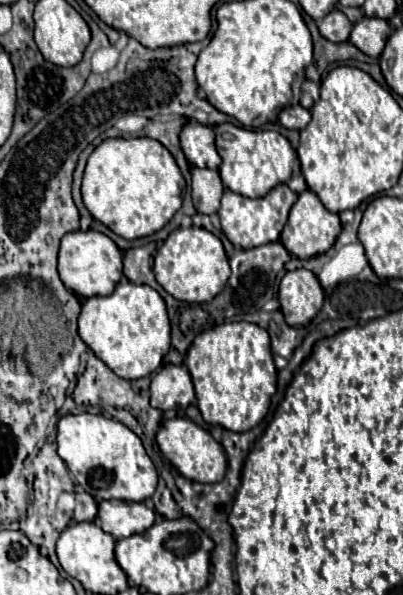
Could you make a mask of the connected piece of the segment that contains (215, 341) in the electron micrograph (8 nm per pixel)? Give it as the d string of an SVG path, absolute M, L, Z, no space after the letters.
M236 321L236 323L224 323L218 327L212 327L208 331L202 331L192 341L188 355L186 355L186 367L192 375L192 383L196 389L198 409L202 413L202 419L210 425L220 425L228 431L244 433L256 427L268 413L270 399L276 393L276 367L272 359L270 349L270 337L268 331L248 323L248 321Z

